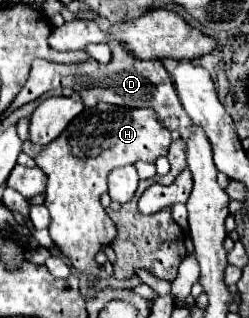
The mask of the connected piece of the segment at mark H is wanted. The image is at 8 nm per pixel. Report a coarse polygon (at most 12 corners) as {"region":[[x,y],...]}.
{"region":[[98,103],[36,157],[50,237],[94,287],[108,173],[168,153],[154,109]]}

